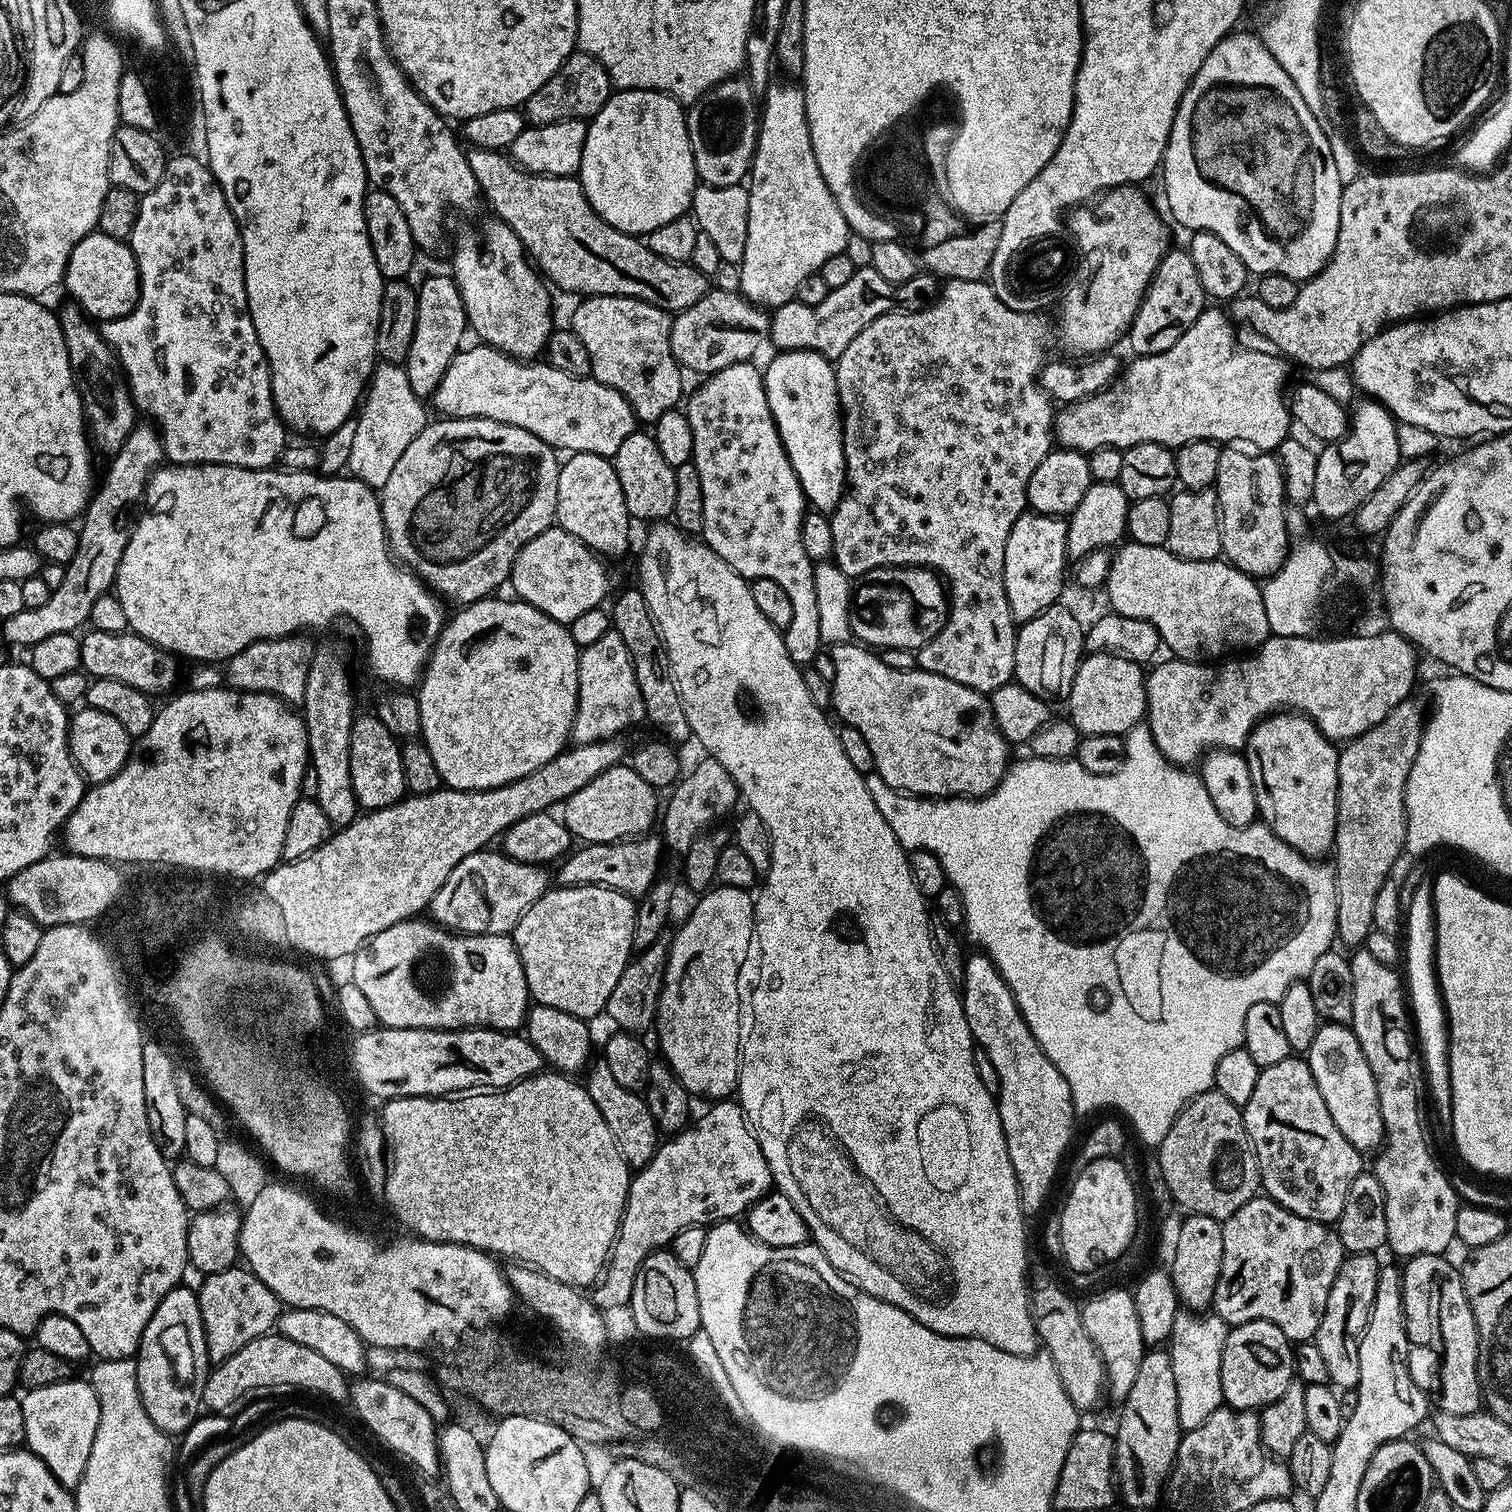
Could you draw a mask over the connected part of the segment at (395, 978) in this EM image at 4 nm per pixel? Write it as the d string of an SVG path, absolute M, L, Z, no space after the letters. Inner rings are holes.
M428 918L400 920L359 948L350 963L351 983L366 994L377 1021L386 1028L496 1028L515 1032L528 1019L526 974L508 934L466 936L441 928Z

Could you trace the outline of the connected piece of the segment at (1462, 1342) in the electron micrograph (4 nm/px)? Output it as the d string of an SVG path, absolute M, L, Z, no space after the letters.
M1456 1264L1448 1268L1448 1272L1440 1272L1440 1276L1444 1276L1444 1280L1440 1280L1440 1288L1438 1289L1438 1326L1440 1327L1440 1343L1439 1351L1444 1351L1440 1356L1440 1404L1439 1407L1445 1412L1452 1415L1469 1415L1471 1412L1481 1411L1482 1397L1480 1395L1480 1383L1478 1382L1478 1330L1474 1322L1474 1314L1470 1310L1470 1302L1466 1298L1466 1290L1464 1289L1464 1278L1461 1269Z

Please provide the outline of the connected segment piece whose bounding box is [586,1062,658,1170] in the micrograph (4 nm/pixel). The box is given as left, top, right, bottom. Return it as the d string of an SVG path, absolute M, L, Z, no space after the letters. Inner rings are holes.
M596 1062L587 1069L586 1087L594 1106L598 1106L598 1114L610 1126L610 1134L614 1134L614 1146L618 1146L618 1154L628 1163L629 1169L639 1170L646 1167L650 1158L654 1158L658 1147L658 1129L650 1110L646 1106L640 1092L626 1090L611 1074L610 1066Z

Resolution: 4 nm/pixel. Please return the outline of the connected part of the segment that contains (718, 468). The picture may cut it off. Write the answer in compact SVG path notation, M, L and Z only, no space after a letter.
M752 362L735 364L711 373L707 378L701 379L704 381L693 390L692 397L689 398L688 405L686 405L690 431L694 433L694 450L690 463L698 470L698 482L702 482L702 526L704 527L702 540L710 550L714 550L714 554L718 554L718 558L722 558L722 562L726 562L745 580L751 582L758 578L770 578L774 582L778 582L778 586L782 586L782 590L786 590L786 595L790 597L790 606L794 606L794 618L790 618L790 626L783 629L782 632L786 654L790 654L790 658L795 664L810 666L822 650L822 645L818 634L818 594L814 594L814 561L807 556L806 549L802 546L806 501L802 486L798 482L798 474L794 470L794 466L790 466L790 458L782 446L782 438L778 434L776 423L770 414L768 391L764 389L764 373L759 367L756 369L754 365L755 363Z

